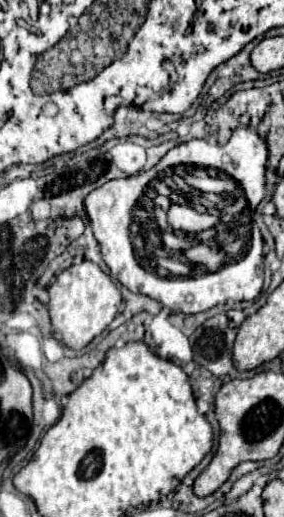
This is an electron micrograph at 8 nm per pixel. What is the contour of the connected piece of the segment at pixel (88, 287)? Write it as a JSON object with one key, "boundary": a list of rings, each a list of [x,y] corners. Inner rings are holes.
{"boundary":[[[81,261],[73,263],[69,269],[61,271],[55,281],[47,287],[49,291],[49,315],[53,329],[59,333],[61,341],[69,349],[83,349],[87,343],[91,343],[95,337],[99,337],[107,325],[115,319],[119,305],[121,305],[121,293],[111,281],[111,277],[101,271],[99,265],[93,261]]]}

